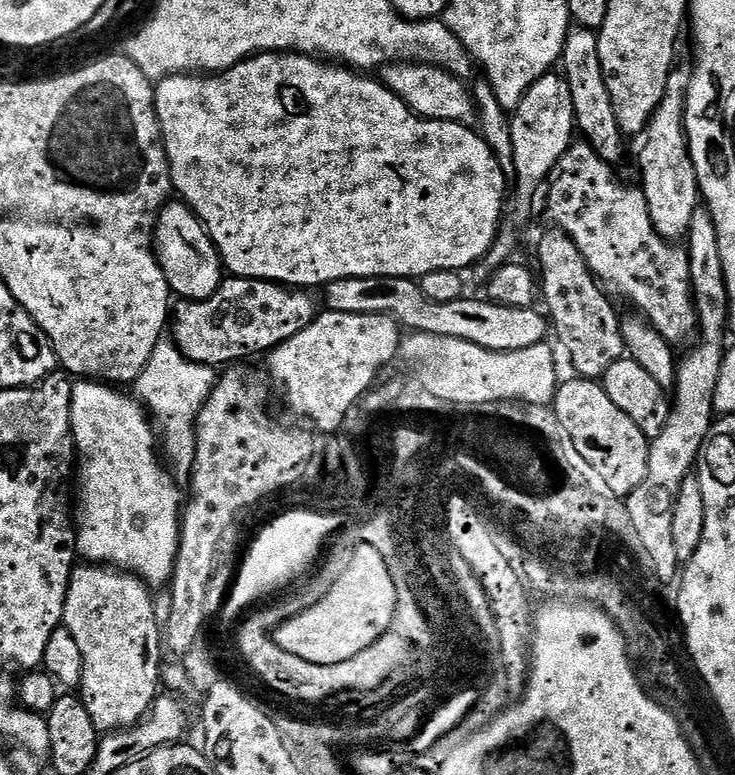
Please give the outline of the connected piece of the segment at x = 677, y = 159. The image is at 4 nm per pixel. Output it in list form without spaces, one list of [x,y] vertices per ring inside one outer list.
[[[673,71],[671,78],[668,80],[666,94],[658,110],[648,122],[646,136],[649,136],[649,140],[645,142],[644,149],[640,152],[640,168],[644,171],[642,187],[644,189],[644,197],[648,203],[648,213],[652,219],[652,225],[656,227],[656,233],[663,240],[669,242],[680,242],[687,237],[694,214],[702,204],[700,179],[696,176],[696,166],[692,162],[692,153],[689,149],[686,135],[686,97],[689,83],[690,76],[687,71]]]

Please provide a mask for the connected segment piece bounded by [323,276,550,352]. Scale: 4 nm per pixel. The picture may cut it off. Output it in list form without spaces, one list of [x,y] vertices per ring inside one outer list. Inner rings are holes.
[[[371,276],[336,280],[323,289],[327,311],[338,314],[378,314],[390,316],[397,324],[412,332],[425,332],[446,338],[474,342],[486,350],[509,352],[538,346],[550,336],[550,320],[535,307],[519,308],[493,304],[487,298],[465,298],[454,302],[434,302],[426,298],[415,279],[407,276]]]

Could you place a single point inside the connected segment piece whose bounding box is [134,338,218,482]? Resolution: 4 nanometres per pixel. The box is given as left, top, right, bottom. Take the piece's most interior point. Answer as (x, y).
(174, 390)

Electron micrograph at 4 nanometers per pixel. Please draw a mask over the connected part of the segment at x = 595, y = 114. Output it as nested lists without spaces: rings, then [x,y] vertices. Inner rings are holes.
[[[576,26],[569,31],[562,57],[562,75],[568,81],[570,94],[574,98],[577,129],[582,136],[584,132],[583,139],[606,163],[616,166],[624,156],[626,136],[621,129],[620,119],[614,114],[614,106],[610,102],[610,90],[606,90],[596,37],[597,33],[591,28]]]

